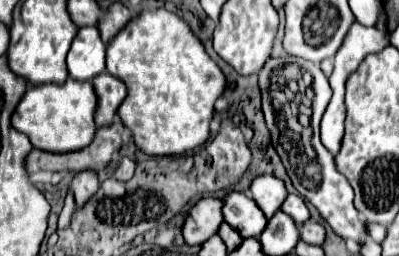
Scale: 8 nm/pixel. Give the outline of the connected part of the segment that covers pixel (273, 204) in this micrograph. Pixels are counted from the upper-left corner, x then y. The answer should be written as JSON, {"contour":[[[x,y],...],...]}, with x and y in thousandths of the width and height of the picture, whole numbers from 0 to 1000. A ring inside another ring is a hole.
{"contour":[[[649,684],[649,691],[639,691],[629,707],[624,746],[634,762],[634,785],[664,832],[669,855],[679,855],[684,832],[704,816],[704,793],[719,770],[714,715],[704,699],[694,699],[694,691],[684,691],[684,684]]]}

